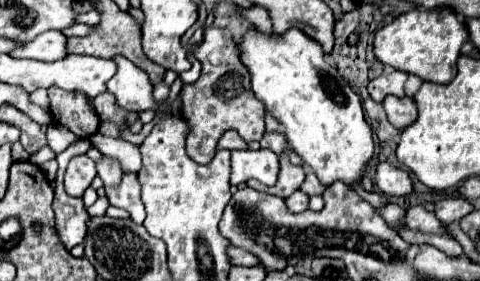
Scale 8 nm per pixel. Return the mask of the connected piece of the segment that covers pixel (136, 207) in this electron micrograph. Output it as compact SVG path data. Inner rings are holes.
M132 172L122 174L122 182L118 186L105 186L106 198L112 206L124 208L130 212L130 218L136 224L144 222L144 206L140 200L140 186L138 186L138 176Z

